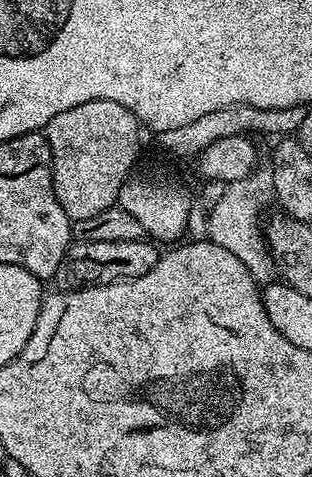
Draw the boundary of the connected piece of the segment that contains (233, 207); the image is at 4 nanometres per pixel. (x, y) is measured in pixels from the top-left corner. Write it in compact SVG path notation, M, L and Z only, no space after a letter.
M268 165L257 166L256 170L242 181L228 184L226 193L222 193L222 201L210 208L208 213L207 238L211 242L222 245L222 249L234 253L246 269L256 278L257 283L267 285L274 279L274 264L266 246L266 235L262 230L260 214L274 199L275 187L272 168Z

